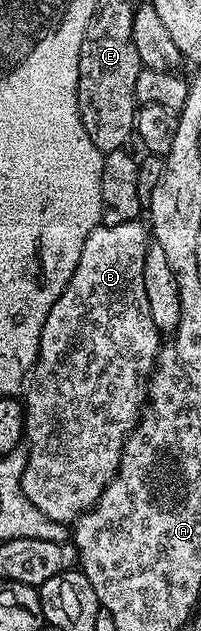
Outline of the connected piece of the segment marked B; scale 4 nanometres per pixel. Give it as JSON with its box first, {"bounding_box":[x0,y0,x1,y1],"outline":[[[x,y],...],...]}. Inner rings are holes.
{"bounding_box":[21,218,155,524],"outline":[[[140,218],[123,221],[123,225],[96,227],[83,245],[79,265],[67,289],[63,289],[59,301],[51,305],[47,327],[50,332],[57,331],[57,335],[46,333],[41,336],[37,364],[33,366],[23,391],[23,443],[29,448],[29,456],[27,469],[23,469],[21,488],[27,501],[31,501],[35,509],[47,513],[53,521],[72,524],[84,511],[97,506],[105,486],[117,474],[125,440],[141,418],[147,387],[144,382],[136,383],[133,379],[146,374],[145,363],[141,359],[152,360],[155,355],[149,347],[137,347],[137,338],[141,335],[137,326],[141,319],[143,323],[142,312],[146,310],[143,267],[150,242],[150,228]],[[117,327],[125,331],[126,349],[134,350],[133,355],[137,358],[134,363],[129,359],[121,363],[121,335]]]}

